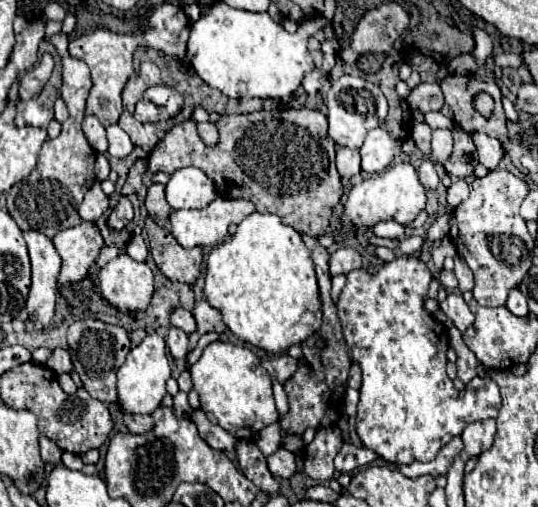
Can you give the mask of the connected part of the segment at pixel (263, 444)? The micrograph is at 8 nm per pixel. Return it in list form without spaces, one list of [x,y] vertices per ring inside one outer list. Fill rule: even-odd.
[[[272,423],[270,427],[264,427],[256,435],[256,445],[264,455],[274,453],[280,447],[280,441],[282,441],[282,437],[280,437],[280,425],[278,423]]]

